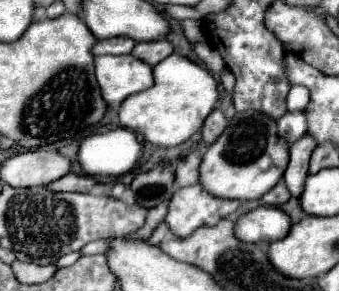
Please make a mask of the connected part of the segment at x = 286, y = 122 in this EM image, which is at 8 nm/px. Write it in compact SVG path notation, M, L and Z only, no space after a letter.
M286 112L278 120L278 136L288 144L294 144L306 134L306 118L302 112Z

